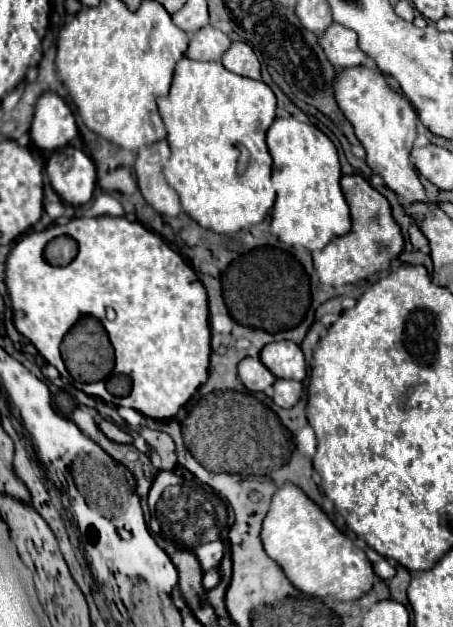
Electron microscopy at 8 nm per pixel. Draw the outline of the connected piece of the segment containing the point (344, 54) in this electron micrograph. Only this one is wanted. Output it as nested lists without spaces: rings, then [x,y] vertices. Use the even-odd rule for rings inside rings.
[[[332,22],[326,32],[318,36],[318,46],[322,46],[326,58],[330,58],[332,66],[360,66],[368,58],[366,54],[358,48],[358,36],[354,30]]]

